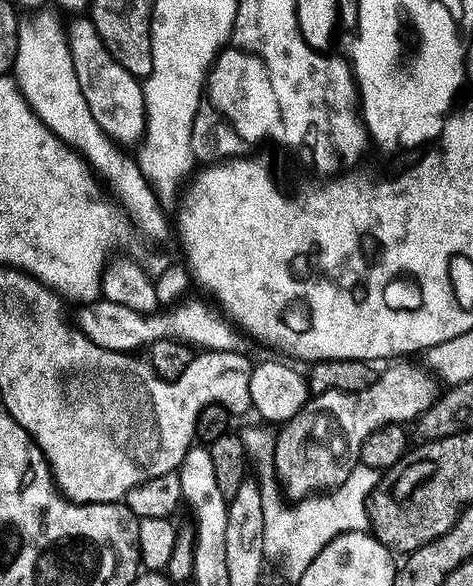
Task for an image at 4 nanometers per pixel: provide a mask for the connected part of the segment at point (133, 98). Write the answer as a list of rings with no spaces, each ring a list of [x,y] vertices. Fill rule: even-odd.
[[[78,16],[73,20],[66,28],[68,48],[86,106],[90,106],[90,114],[94,114],[94,122],[98,122],[114,145],[139,145],[144,139],[144,91],[141,81],[114,62],[91,19]]]

